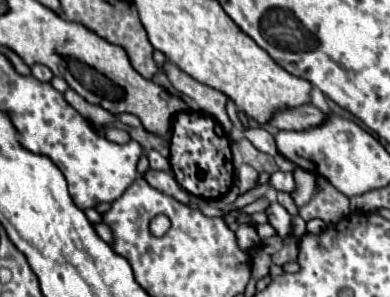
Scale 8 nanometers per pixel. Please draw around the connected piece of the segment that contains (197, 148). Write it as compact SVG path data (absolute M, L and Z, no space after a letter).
M179 113L173 121L171 137L171 169L183 189L205 201L215 201L223 197L233 185L233 163L231 163L231 143L225 133L215 131L215 121L199 113Z

